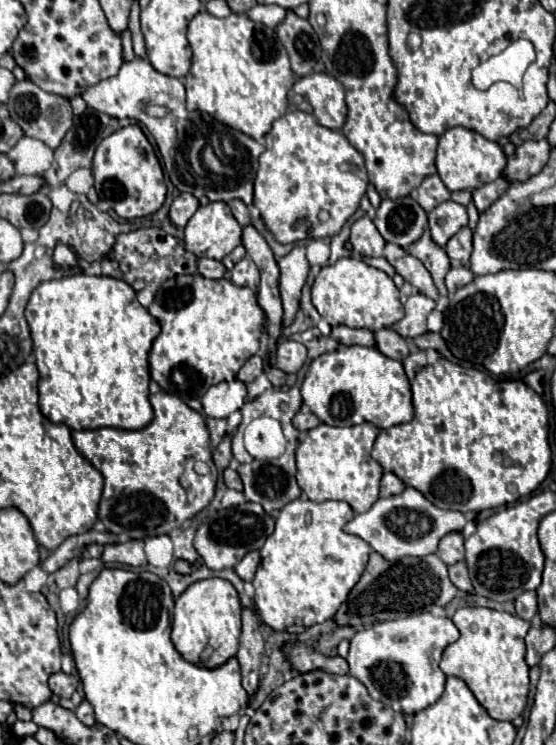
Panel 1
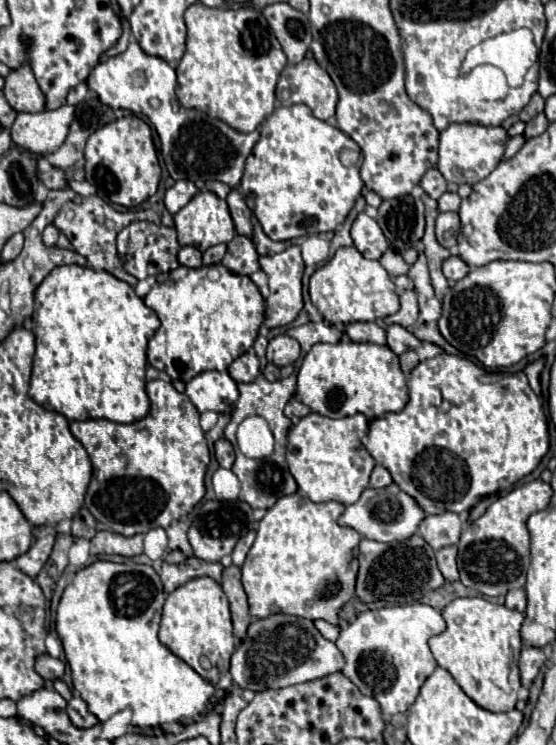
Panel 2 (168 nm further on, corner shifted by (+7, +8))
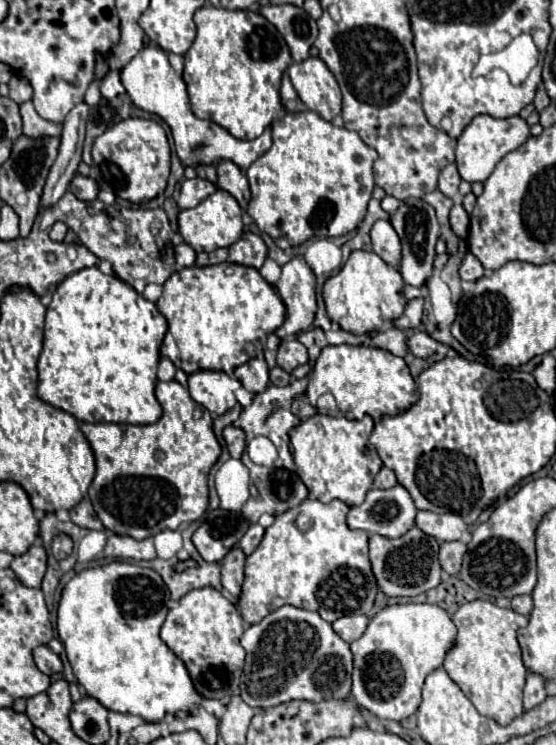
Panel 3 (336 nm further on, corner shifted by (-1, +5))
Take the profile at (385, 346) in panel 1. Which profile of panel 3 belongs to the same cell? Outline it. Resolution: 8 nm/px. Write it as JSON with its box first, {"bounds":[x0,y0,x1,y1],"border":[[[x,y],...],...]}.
{"bounds":[406,329,448,363],"border":[[[414,329],[414,331],[406,331],[406,345],[408,345],[408,351],[416,357],[422,357],[426,359],[428,363],[436,363],[440,359],[446,357],[446,351],[448,347],[434,341],[428,333],[420,331],[420,329]]]}

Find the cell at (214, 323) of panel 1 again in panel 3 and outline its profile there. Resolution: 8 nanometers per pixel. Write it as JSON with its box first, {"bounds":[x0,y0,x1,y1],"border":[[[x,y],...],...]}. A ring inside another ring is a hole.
{"bounds":[156,265,286,375],"border":[[[226,265],[184,267],[170,275],[164,283],[160,299],[156,301],[160,313],[168,321],[160,353],[186,375],[200,369],[224,371],[232,375],[236,367],[262,353],[266,337],[284,323],[286,307],[282,299],[256,269],[236,265],[232,275],[226,275],[224,269]],[[174,341],[178,345],[176,359]]]}

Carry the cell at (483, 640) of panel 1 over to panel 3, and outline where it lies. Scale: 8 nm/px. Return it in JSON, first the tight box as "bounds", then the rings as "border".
{"bounds":[446,599,528,725],"border":[[[478,599],[460,605],[452,615],[452,621],[458,627],[458,635],[446,653],[446,673],[482,715],[498,721],[500,725],[508,725],[524,711],[522,689],[528,669],[522,663],[516,631],[528,625],[528,619],[512,609],[502,609],[490,601]]]}

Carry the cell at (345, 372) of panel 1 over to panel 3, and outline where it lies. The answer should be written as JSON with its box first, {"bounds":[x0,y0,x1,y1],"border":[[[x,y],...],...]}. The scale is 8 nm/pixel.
{"bounds":[306,345,418,421],"border":[[[372,345],[324,347],[310,373],[306,397],[310,405],[316,407],[318,397],[324,393],[334,395],[336,409],[322,409],[322,413],[348,419],[362,419],[362,415],[370,415],[374,421],[378,421],[384,415],[398,415],[418,401],[416,383],[406,361]]]}

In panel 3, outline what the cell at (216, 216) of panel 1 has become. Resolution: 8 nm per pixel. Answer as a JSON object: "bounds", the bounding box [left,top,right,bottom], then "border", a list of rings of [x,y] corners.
{"bounds":[178,189,242,253],"border":[[[216,189],[216,193],[206,197],[200,205],[180,211],[178,231],[180,231],[182,239],[196,253],[200,253],[200,251],[210,253],[210,251],[220,249],[220,247],[230,247],[242,235],[242,209],[240,209],[240,205],[236,203],[236,199],[232,195],[226,195],[226,191]]]}

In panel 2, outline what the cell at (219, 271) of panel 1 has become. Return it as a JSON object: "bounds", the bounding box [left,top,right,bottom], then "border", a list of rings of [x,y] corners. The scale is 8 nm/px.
{"bounds":[178,246,202,268],"border":[[[182,246],[178,250],[178,262],[188,268],[200,268],[202,266],[202,252],[194,246]]]}

